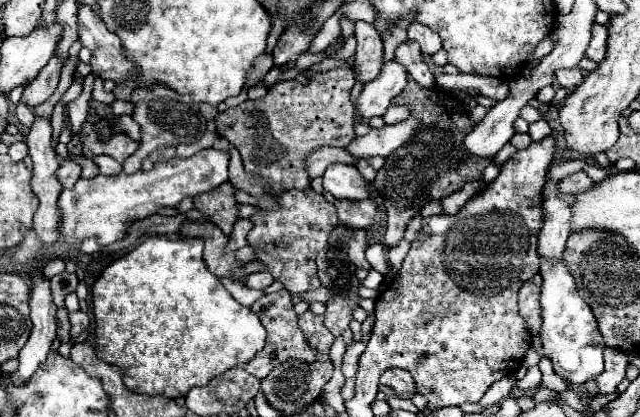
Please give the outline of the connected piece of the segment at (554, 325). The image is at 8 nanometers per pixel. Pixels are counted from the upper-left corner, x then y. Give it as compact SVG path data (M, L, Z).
M563 259L541 261L541 277L543 277L543 289L541 289L541 317L543 325L539 331L539 337L543 341L543 351L551 359L553 371L567 381L573 389L583 385L589 379L595 379L599 373L603 373L603 337L597 329L597 321L593 317L591 307L579 297L575 279L569 273Z

